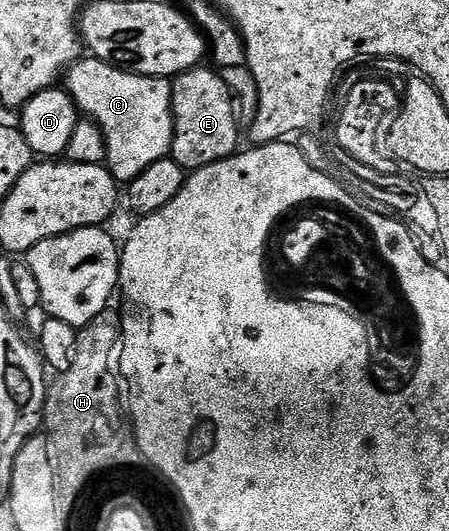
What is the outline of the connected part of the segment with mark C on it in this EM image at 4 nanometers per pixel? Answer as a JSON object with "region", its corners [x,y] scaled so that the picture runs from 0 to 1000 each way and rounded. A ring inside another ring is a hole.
{"region":[[[187,105],[171,113],[149,134],[147,169],[169,196],[180,217],[194,218],[227,241],[236,256],[241,281],[238,315],[261,345],[296,343],[310,328],[325,324],[334,309],[376,296],[383,281],[383,154],[370,147],[336,147],[314,139],[292,139],[285,132],[269,132],[249,124],[225,109]]]}

